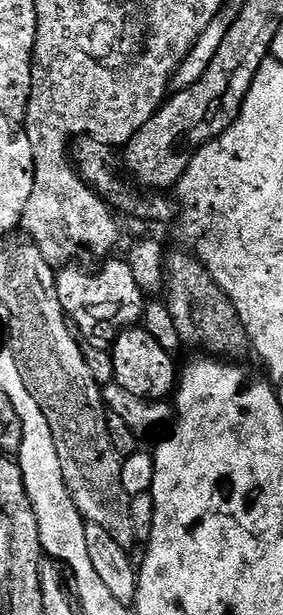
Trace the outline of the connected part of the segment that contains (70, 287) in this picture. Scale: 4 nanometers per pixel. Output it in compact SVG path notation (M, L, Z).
M124 258L106 261L96 273L68 267L72 266L61 267L56 272L56 289L65 316L89 349L111 349L121 332L137 327L144 319L146 293L134 282L134 270L130 270Z

